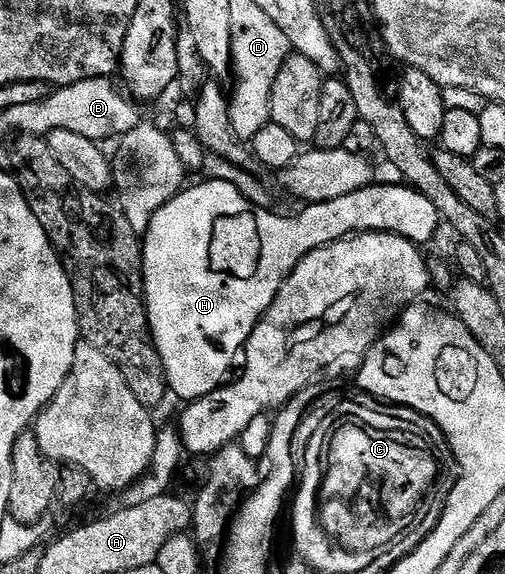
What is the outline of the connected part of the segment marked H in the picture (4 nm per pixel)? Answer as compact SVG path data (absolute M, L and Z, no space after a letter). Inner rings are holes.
M209 180L199 181L199 186L187 185L175 198L168 200L164 208L160 208L150 221L150 226L142 238L142 287L146 293L146 315L150 321L150 335L154 338L154 343L158 349L158 355L162 361L162 367L166 373L166 384L171 395L183 398L183 403L189 404L195 398L208 396L219 386L227 381L230 369L234 366L234 361L239 361L250 334L256 328L256 324L265 314L266 310L274 303L274 298L278 295L278 290L286 283L286 277L298 266L298 261L311 250L319 250L333 242L339 242L341 238L349 238L356 234L399 234L401 238L407 238L415 244L430 244L433 240L433 232L440 225L440 219L436 212L436 207L428 201L428 196L424 196L420 191L412 186L379 186L371 184L352 192L348 196L340 196L336 200L327 202L316 202L306 204L301 207L295 218L285 218L282 214L273 214L273 209L253 206L248 199L242 195L232 184L227 182L211 182Z

